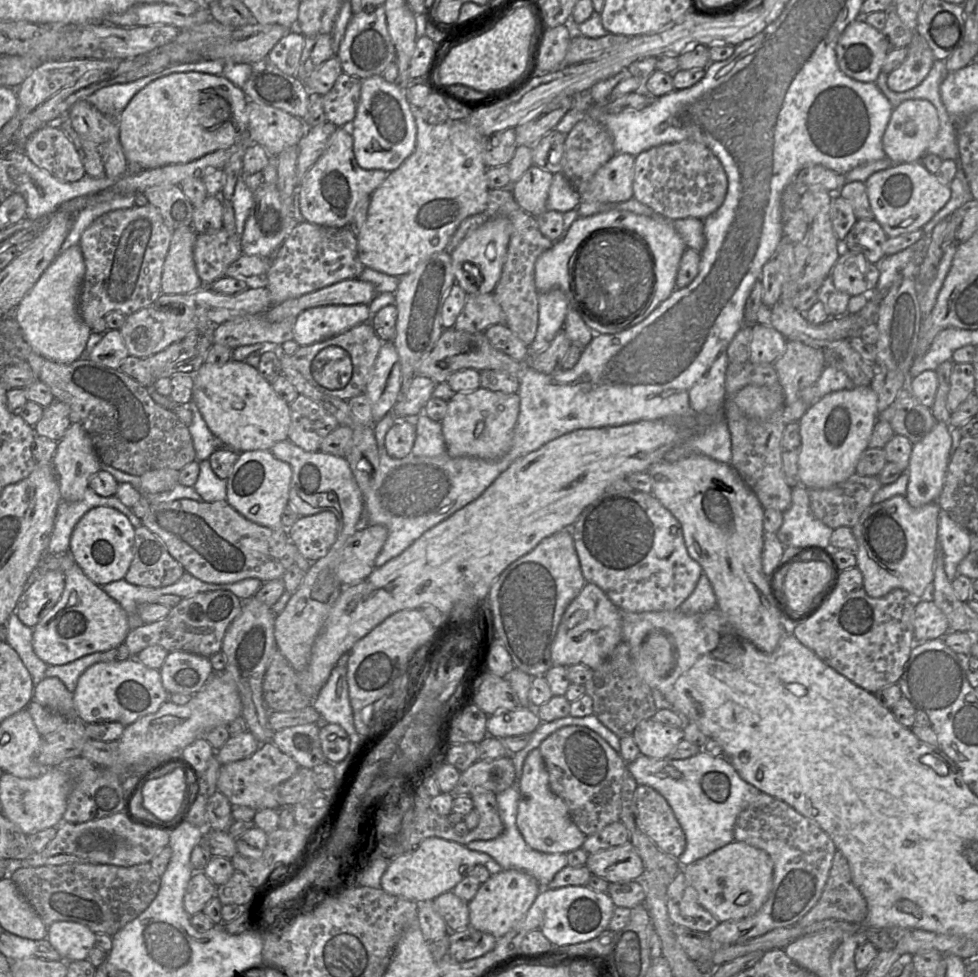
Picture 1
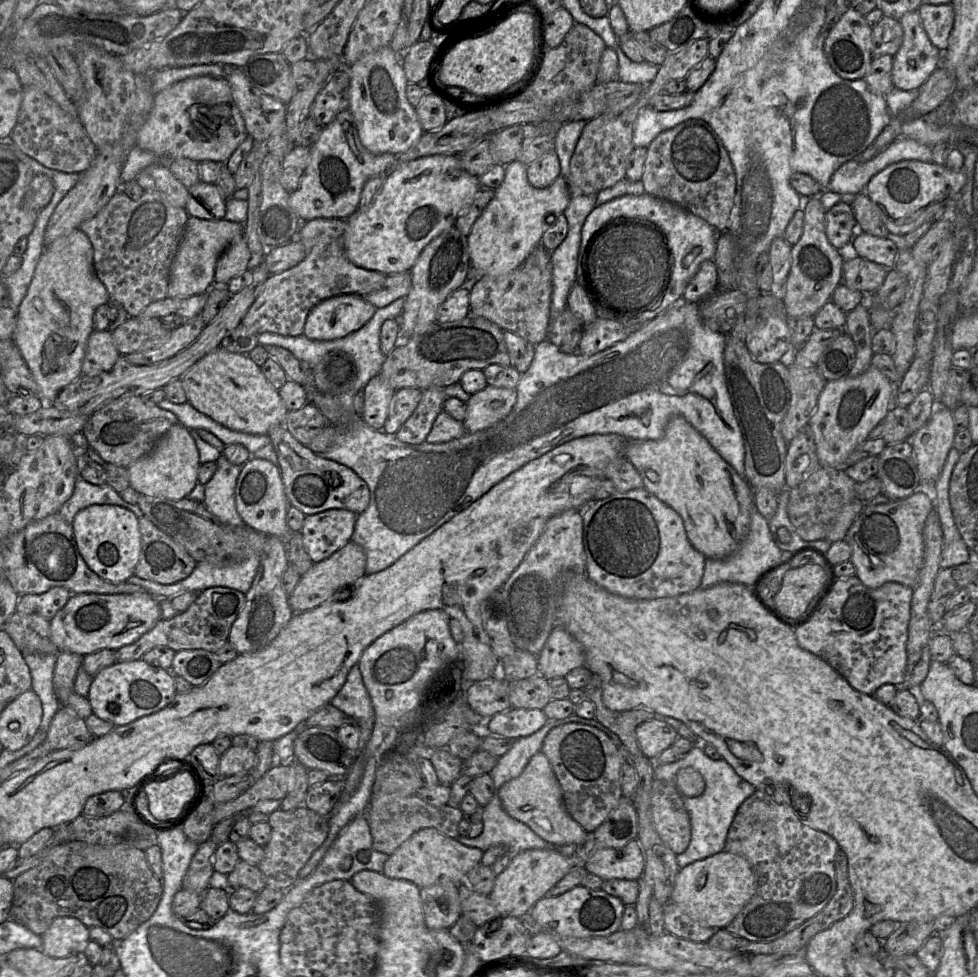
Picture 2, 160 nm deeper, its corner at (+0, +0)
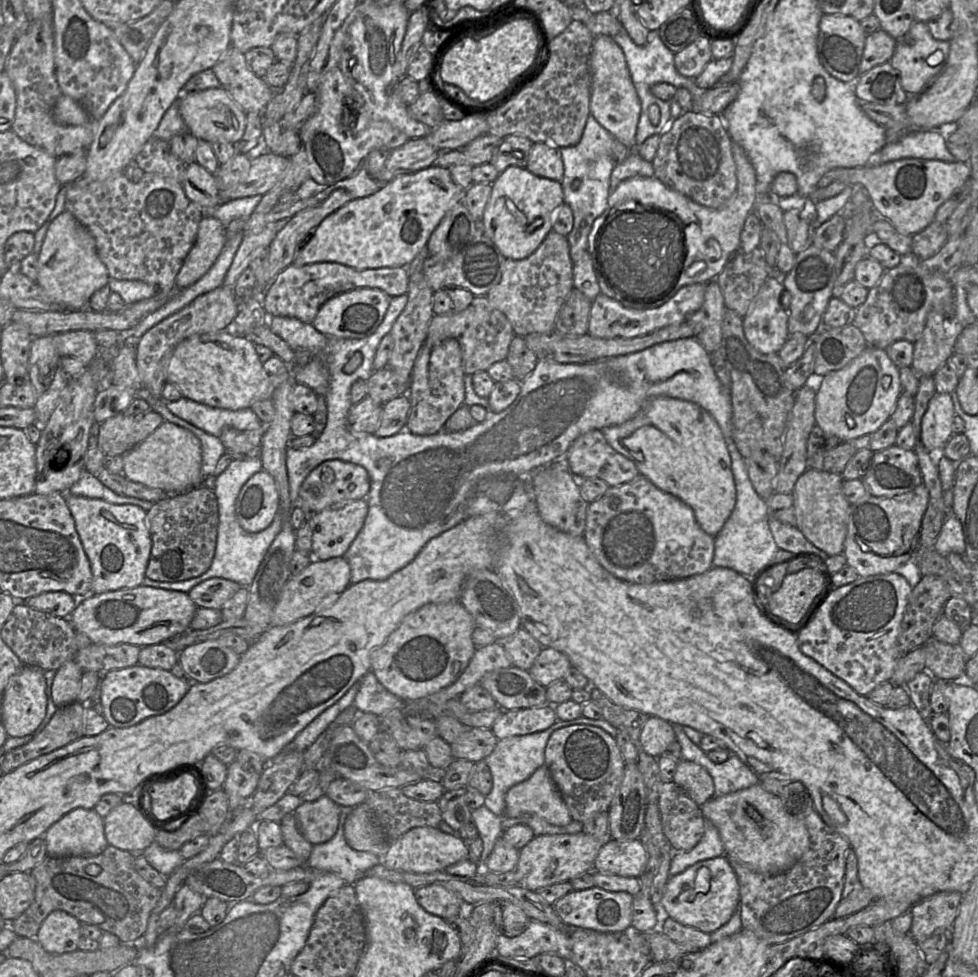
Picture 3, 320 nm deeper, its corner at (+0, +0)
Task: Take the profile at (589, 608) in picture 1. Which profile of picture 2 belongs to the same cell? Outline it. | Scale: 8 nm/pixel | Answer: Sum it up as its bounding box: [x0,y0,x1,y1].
[538,624,585,680]

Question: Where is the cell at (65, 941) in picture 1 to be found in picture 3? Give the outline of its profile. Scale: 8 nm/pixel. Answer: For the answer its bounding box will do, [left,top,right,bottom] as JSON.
[36,910,81,954]

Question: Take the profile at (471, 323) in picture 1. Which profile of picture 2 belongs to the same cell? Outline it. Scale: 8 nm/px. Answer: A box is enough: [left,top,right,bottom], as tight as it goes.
[470,248,551,345]

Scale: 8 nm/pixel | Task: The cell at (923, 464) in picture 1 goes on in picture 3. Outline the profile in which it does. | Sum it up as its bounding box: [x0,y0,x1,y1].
[920,393,954,456]

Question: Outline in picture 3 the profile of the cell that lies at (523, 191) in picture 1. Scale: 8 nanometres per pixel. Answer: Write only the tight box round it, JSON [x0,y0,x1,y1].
[526,143,564,183]

